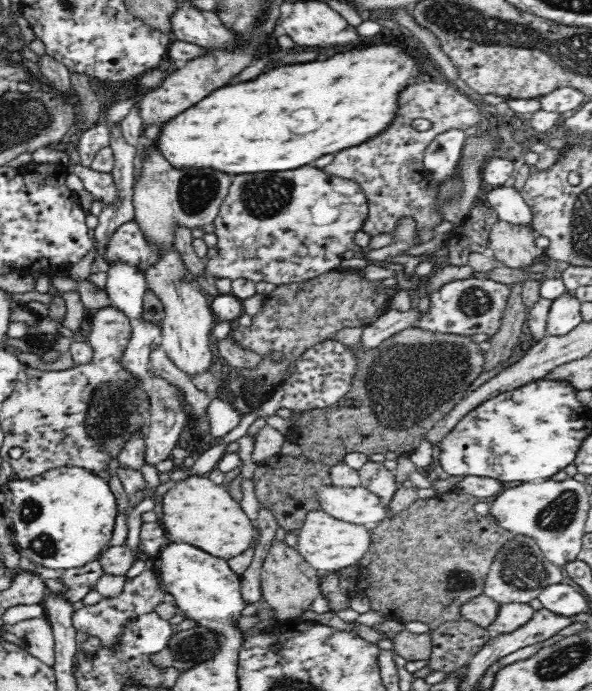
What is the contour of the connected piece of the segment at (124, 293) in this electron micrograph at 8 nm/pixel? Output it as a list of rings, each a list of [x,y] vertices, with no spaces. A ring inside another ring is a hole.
[[[122,259],[106,266],[106,293],[110,305],[122,310],[133,322],[142,320],[147,281],[142,269]]]

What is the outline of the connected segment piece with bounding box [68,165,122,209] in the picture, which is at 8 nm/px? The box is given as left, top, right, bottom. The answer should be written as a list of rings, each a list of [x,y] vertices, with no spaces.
[[[69,165],[68,171],[75,173],[83,182],[83,189],[92,194],[93,202],[99,202],[104,209],[106,206],[118,206],[120,199],[120,187],[114,181],[114,175],[110,172],[96,172],[89,166]]]

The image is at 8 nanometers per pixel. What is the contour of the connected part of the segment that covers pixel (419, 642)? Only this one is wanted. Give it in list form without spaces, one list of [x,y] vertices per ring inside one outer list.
[[[404,628],[388,636],[395,656],[404,658],[406,662],[427,660],[430,656],[432,645],[429,633],[414,634]]]

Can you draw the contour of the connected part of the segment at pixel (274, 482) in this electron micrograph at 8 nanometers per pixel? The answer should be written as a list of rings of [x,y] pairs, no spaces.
[[[278,453],[264,459],[257,465],[255,479],[255,493],[259,503],[264,503],[272,509],[276,522],[282,528],[295,532],[302,526],[305,514],[318,509],[315,497],[317,490],[331,484],[329,466],[318,459],[302,457],[302,454],[290,456],[290,454]]]

